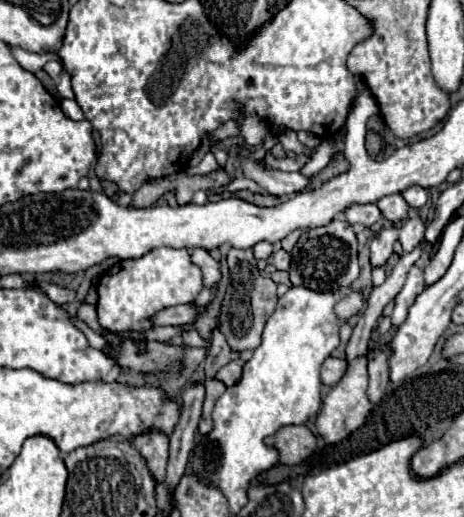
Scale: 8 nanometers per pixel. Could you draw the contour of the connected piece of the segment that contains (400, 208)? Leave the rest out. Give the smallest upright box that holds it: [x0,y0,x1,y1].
[377,193,409,223]

